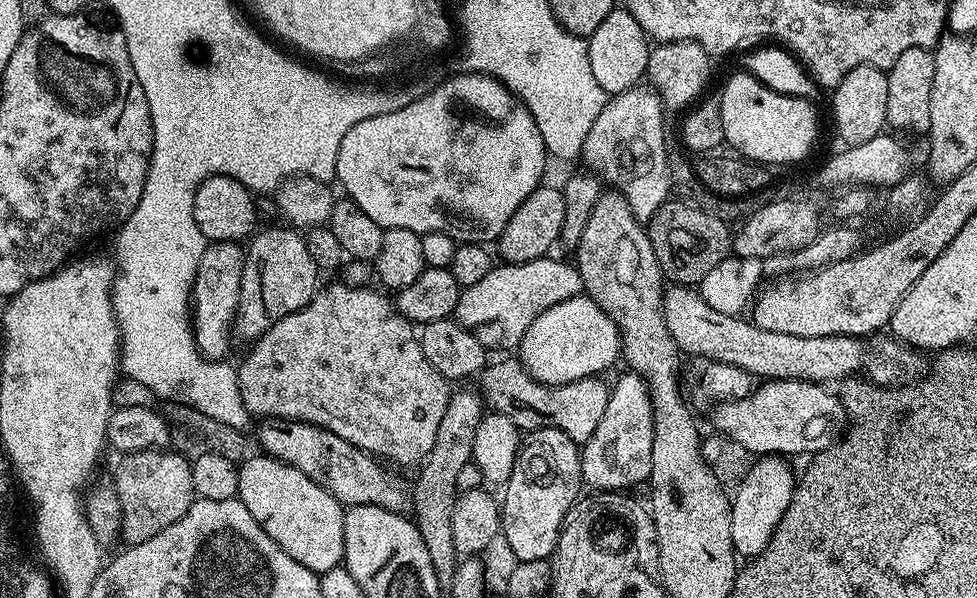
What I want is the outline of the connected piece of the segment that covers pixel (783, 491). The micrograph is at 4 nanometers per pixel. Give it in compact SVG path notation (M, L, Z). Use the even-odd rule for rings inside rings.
M764 454L760 460L740 480L736 493L731 493L732 513L730 514L730 538L734 538L734 550L737 557L751 558L762 551L770 542L782 514L792 501L794 472L787 459L776 454Z

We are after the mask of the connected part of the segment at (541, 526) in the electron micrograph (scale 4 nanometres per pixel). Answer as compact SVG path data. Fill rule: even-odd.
M538 428L527 433L516 455L514 470L503 485L500 506L502 540L508 543L517 561L548 560L560 541L560 529L581 499L581 445L576 444L562 430Z

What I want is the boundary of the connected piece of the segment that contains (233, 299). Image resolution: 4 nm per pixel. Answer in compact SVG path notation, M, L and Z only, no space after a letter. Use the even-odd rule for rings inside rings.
M226 240L213 243L202 251L202 262L196 271L196 277L192 283L192 302L190 315L194 325L192 336L196 340L196 349L207 358L207 360L223 361L228 352L228 343L234 340L234 321L236 319L236 307L240 297L242 286L242 270L244 269L245 249L237 241Z

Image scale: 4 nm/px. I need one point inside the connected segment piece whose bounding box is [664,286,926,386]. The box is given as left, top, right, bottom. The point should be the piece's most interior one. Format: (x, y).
(697, 328)

